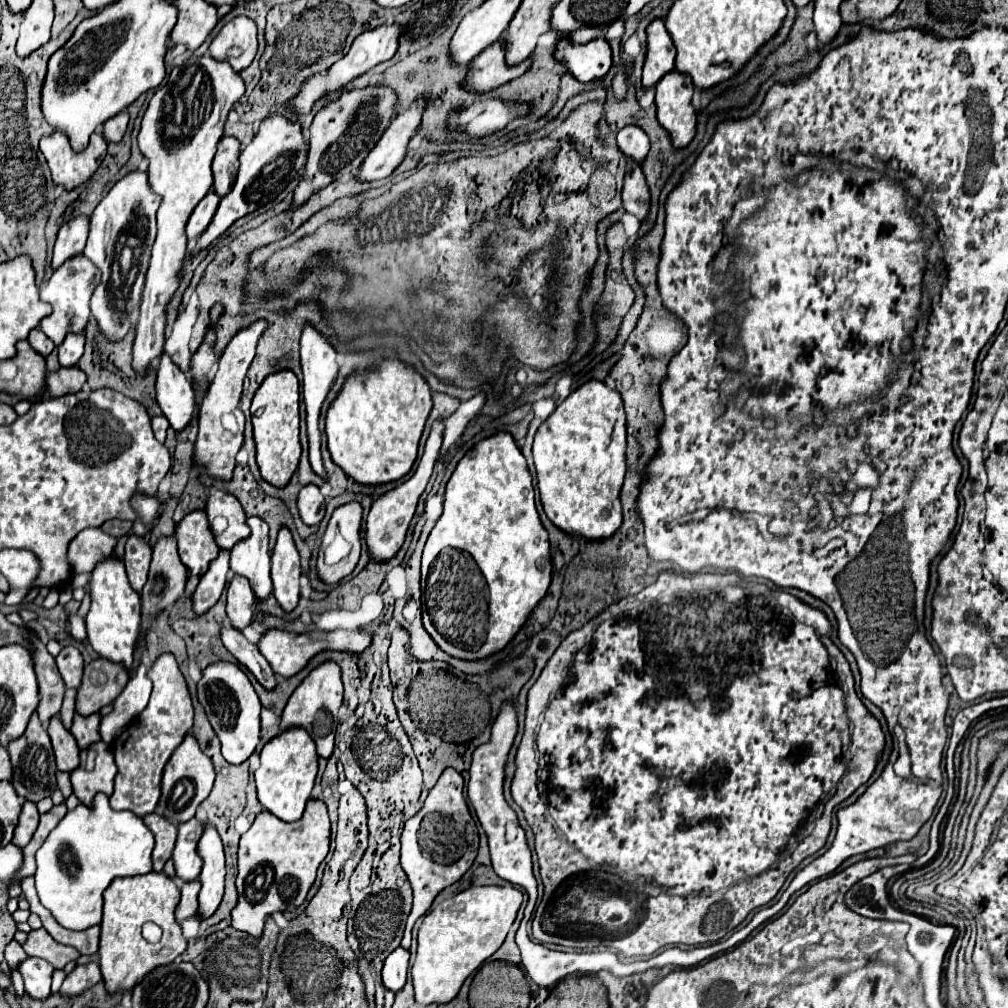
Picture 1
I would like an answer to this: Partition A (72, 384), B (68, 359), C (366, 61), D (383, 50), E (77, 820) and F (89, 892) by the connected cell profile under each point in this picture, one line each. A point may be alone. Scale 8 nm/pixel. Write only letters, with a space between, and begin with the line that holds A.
A
B
C D
E F

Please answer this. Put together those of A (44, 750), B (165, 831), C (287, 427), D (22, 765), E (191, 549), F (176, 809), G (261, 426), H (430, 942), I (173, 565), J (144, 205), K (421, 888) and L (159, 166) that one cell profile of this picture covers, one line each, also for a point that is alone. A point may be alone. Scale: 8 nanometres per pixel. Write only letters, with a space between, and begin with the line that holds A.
A D
B
C G
E
F
H
I
J
K
L

